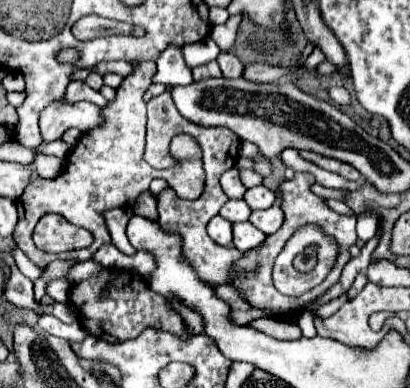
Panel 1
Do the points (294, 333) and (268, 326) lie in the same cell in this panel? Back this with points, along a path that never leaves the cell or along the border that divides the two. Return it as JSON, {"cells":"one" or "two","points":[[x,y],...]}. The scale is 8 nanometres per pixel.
{"cells":"one","points":[[281,326]]}

